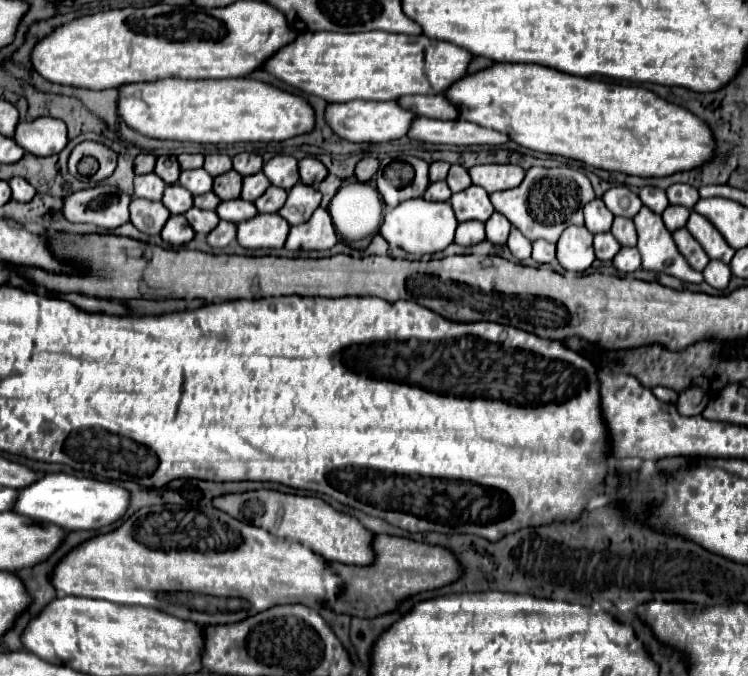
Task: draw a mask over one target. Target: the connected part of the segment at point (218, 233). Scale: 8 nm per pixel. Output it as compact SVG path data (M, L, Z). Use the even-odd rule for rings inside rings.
M219 222L217 228L213 228L207 234L207 244L213 248L225 248L231 240L235 240L237 226L233 222Z

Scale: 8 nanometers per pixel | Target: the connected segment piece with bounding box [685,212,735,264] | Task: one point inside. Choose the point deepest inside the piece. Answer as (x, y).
(703, 231)

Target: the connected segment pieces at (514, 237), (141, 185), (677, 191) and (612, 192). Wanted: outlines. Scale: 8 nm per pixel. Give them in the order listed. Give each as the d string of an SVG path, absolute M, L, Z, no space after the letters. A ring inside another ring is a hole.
M511 228L507 246L509 246L509 250L513 252L513 256L519 258L519 260L525 260L525 258L531 256L531 242L529 242L517 228Z
M143 174L135 176L135 198L145 198L145 200L161 200L165 182L157 174Z
M673 184L667 188L667 198L671 204L681 204L681 206L693 208L695 202L699 200L699 194L697 194L697 188L693 188L689 184Z
M627 186L609 188L603 196L603 202L615 216L625 216L625 218L633 218L643 206L641 198L633 194Z

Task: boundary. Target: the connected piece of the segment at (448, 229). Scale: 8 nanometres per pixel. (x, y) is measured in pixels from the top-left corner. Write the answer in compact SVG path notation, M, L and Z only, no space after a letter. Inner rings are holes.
M413 198L389 210L383 218L379 232L391 246L401 246L407 254L423 256L445 250L453 242L455 228L457 228L457 220L449 202L427 202L423 198Z

